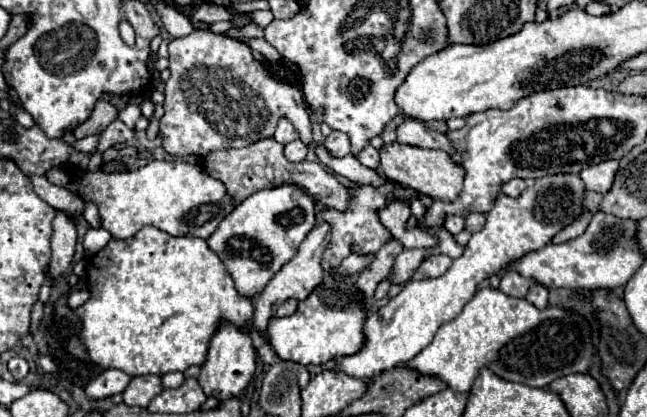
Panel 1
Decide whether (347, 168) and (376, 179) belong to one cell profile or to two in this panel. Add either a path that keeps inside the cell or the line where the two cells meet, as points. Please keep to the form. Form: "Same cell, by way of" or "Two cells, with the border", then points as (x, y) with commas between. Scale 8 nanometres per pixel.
Same cell, by way of (362, 174)

